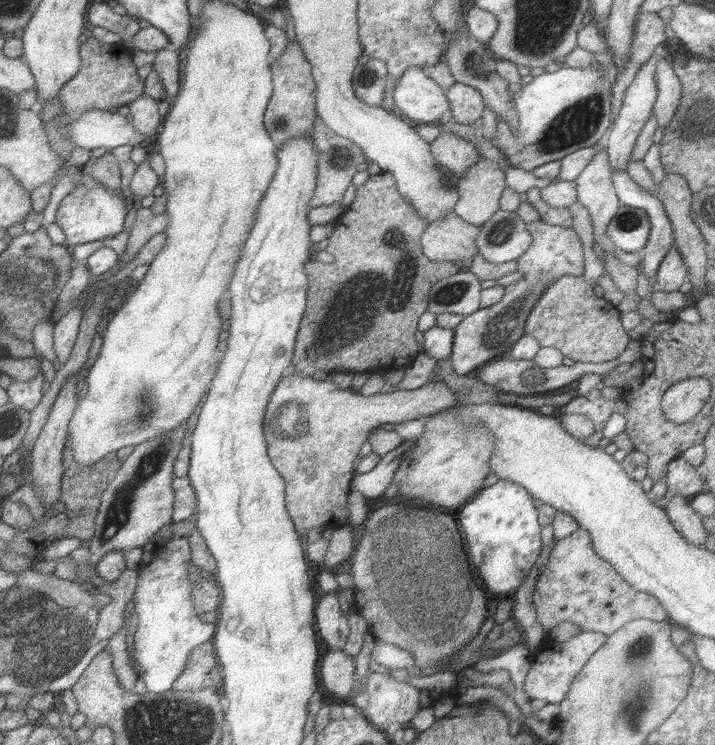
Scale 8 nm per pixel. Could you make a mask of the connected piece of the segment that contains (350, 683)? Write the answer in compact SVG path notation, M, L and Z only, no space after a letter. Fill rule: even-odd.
M329 652L321 658L319 664L319 680L327 692L335 698L349 700L355 692L355 658L347 656L345 652Z

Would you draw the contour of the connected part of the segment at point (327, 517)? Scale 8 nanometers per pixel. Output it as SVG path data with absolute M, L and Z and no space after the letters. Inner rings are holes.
M287 370L269 396L263 432L269 460L285 480L285 508L295 524L297 536L305 540L311 528L325 530L327 526L337 528L349 522L347 496L351 492L351 480L355 478L353 460L371 432L379 430L381 424L429 418L441 408L451 408L455 404L455 396L449 388L443 388L441 382L425 384L415 390L361 396L353 388L337 388L331 380L311 380L309 376ZM285 416L291 418L291 428L285 424Z

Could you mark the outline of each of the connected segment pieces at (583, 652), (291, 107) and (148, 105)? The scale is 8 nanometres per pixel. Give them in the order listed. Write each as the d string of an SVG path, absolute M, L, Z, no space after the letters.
M579 632L577 636L571 636L569 640L561 642L555 640L555 636L549 636L541 642L539 648L535 648L529 654L529 672L523 682L523 692L529 700L545 700L547 704L561 702L573 682L573 678L583 670L587 664L587 658L599 650L599 646L605 642L605 634L601 632Z
M287 42L287 46L281 50L281 54L271 60L273 74L273 94L269 98L267 110L263 114L263 126L269 132L275 146L285 144L291 138L299 138L307 134L317 118L315 110L315 80L311 74L311 66L303 56L303 48L299 42Z
M141 96L129 104L129 110L131 110L129 120L135 132L147 140L143 146L151 146L153 144L151 140L155 140L155 132L161 128L161 116L155 100Z

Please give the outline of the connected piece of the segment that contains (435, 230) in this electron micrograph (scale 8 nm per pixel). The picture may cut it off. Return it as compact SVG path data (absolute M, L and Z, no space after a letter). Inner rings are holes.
M455 212L445 214L443 218L429 222L421 236L423 256L429 262L437 264L455 264L455 260L473 260L477 254L475 240L481 228L461 220Z

